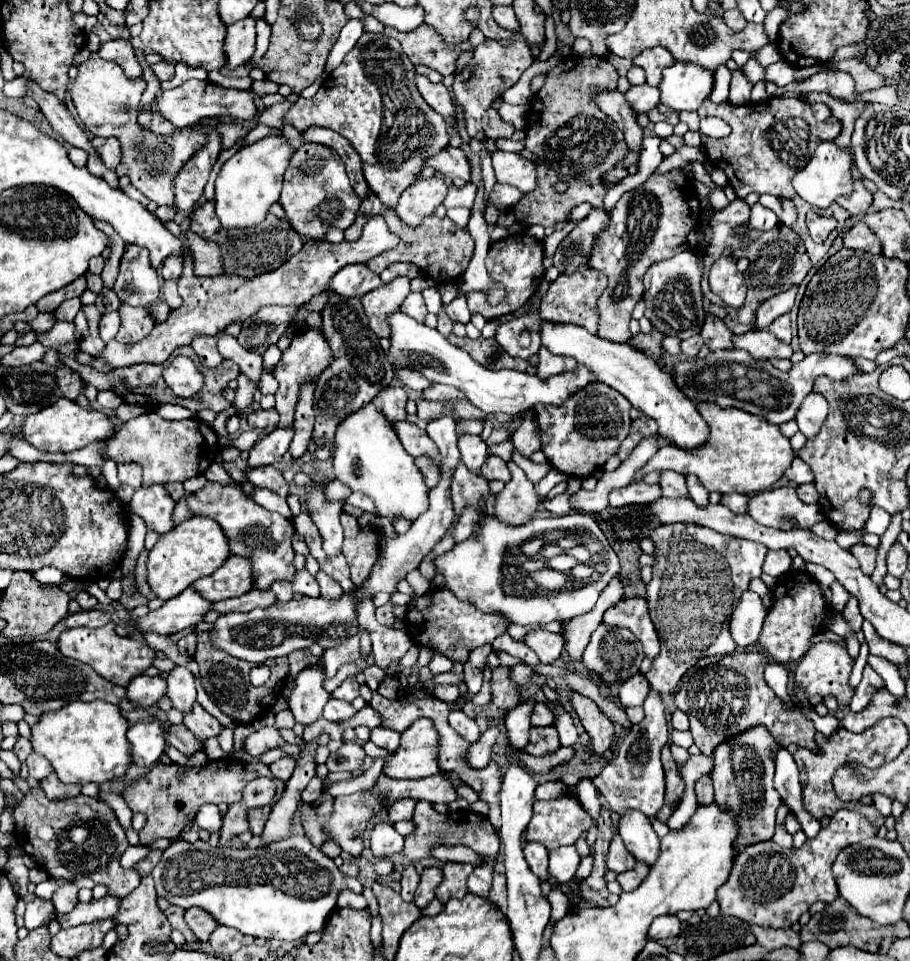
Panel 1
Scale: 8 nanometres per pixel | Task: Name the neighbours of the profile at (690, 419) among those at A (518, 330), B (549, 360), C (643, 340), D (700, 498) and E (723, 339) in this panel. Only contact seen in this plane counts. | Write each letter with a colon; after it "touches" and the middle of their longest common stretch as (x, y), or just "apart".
A: touches (539, 334)
B: touches (559, 354)
C: touches (642, 352)
D: apart
E: apart

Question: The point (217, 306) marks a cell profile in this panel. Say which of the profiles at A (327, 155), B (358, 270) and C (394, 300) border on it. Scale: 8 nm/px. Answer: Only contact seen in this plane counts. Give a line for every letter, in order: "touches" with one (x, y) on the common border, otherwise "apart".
A: touches (313, 239)
B: touches (341, 268)
C: apart

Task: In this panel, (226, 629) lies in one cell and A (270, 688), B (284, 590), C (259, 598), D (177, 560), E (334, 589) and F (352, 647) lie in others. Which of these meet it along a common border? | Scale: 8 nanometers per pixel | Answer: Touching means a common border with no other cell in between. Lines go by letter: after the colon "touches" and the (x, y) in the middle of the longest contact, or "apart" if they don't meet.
A: touches (227, 652)
B: touches (286, 601)
C: touches (247, 612)
D: apart
E: touches (330, 599)
F: touches (342, 642)

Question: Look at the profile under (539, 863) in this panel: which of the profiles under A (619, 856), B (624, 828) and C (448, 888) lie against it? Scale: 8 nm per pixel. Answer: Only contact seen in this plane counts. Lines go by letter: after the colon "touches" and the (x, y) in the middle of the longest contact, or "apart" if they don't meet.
A: apart
B: apart
C: apart

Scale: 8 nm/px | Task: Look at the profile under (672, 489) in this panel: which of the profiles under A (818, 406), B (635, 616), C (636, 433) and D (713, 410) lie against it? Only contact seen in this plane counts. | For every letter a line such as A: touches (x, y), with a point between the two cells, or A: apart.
A: apart
B: apart
C: apart
D: touches (673, 470)

